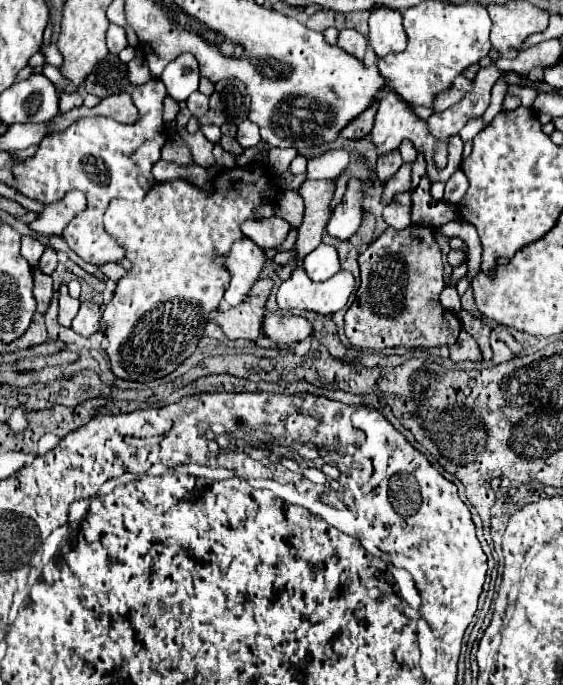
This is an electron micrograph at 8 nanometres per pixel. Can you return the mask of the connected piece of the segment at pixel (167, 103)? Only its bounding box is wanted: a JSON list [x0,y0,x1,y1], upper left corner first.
[164,96,180,122]

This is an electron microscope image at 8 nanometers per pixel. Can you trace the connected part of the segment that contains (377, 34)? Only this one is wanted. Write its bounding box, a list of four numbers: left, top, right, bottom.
[370,6,406,58]

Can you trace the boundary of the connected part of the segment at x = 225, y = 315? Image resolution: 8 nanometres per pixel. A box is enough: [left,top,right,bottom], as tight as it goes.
[214,278,274,340]

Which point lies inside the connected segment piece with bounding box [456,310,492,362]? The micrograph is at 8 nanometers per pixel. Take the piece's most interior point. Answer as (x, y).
(475, 326)

